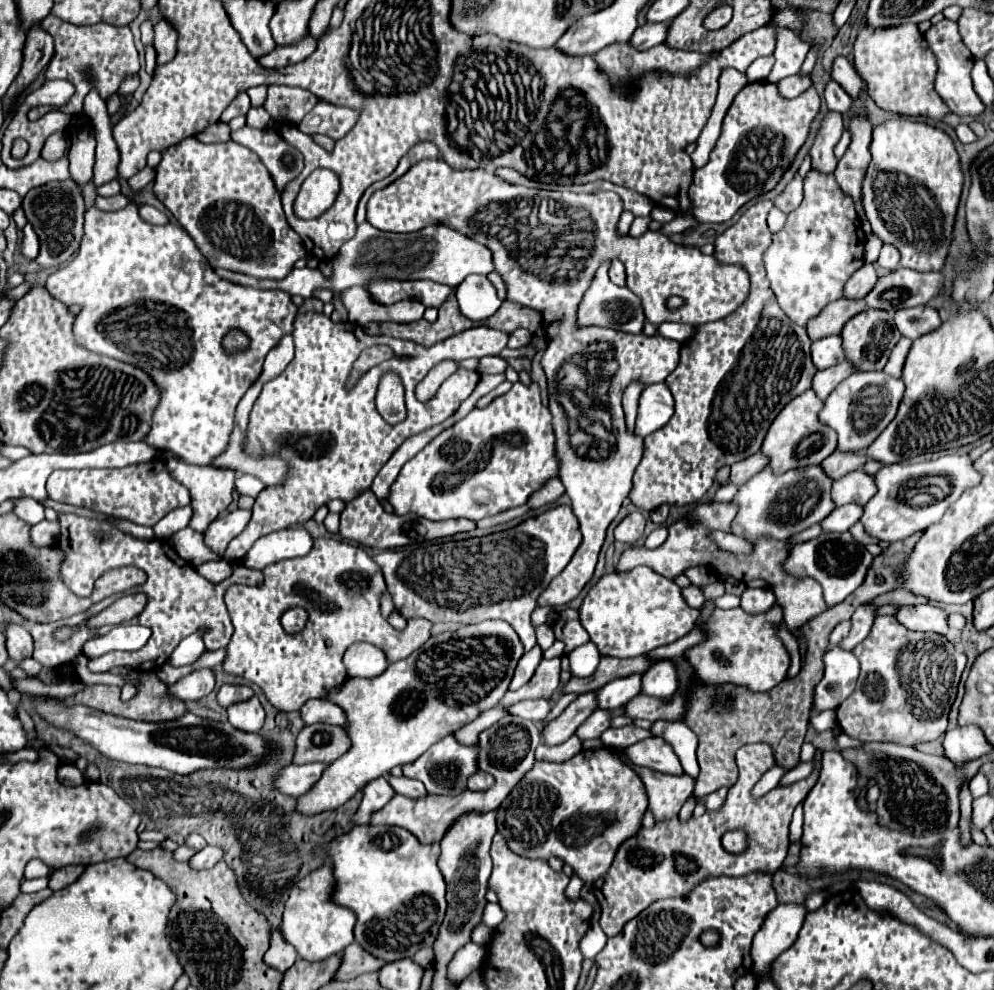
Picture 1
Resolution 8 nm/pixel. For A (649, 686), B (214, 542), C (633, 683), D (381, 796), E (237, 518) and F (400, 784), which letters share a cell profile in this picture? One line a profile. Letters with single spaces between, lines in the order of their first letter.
A
B E
C
D
F

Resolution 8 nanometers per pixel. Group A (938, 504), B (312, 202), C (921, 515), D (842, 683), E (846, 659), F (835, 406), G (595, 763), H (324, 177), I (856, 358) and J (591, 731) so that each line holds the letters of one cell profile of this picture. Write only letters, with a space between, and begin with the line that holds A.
A C
B H
D E
F
G
I
J

